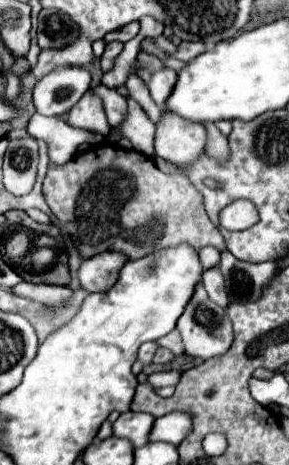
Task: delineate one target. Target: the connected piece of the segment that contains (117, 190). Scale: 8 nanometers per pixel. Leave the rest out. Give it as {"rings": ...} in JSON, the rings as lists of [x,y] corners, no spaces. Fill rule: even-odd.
{"rings":[[[99,144],[97,148],[89,148],[83,154],[77,154],[65,166],[49,166],[47,176],[43,180],[43,196],[59,224],[67,230],[73,240],[73,246],[83,258],[91,258],[95,254],[115,250],[125,254],[129,260],[143,258],[153,254],[155,250],[189,244],[193,250],[201,250],[205,246],[213,246],[217,250],[225,250],[225,240],[221,232],[209,220],[201,192],[191,184],[187,176],[181,174],[163,174],[155,162],[135,150],[117,150],[115,144]]]}

